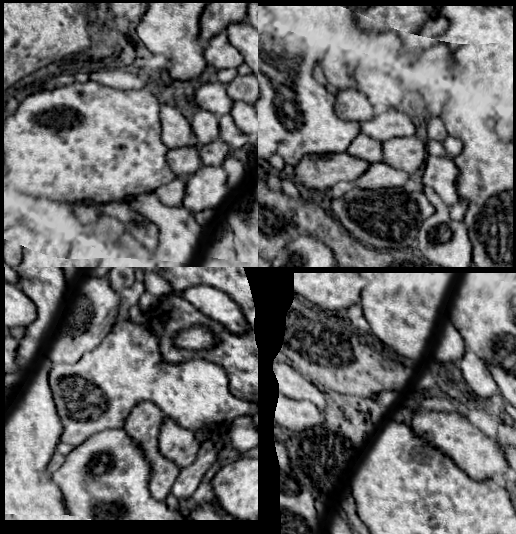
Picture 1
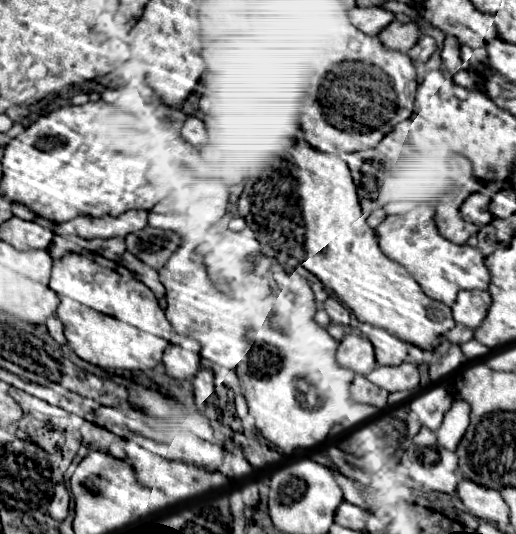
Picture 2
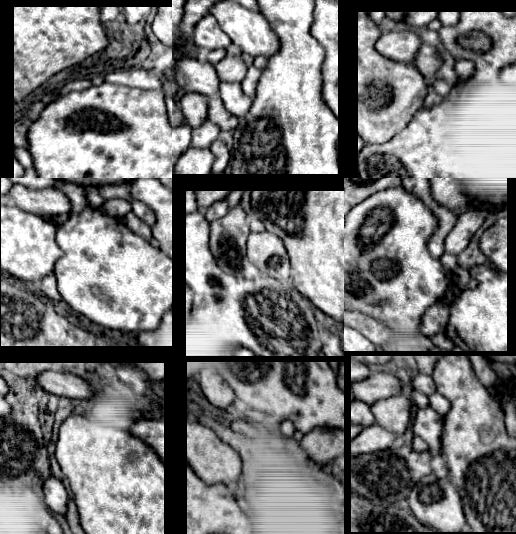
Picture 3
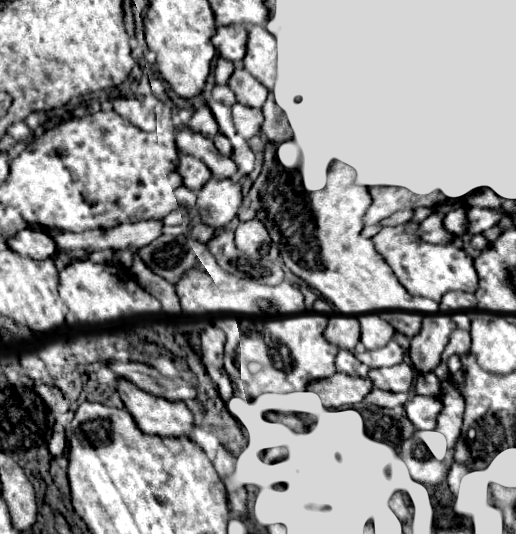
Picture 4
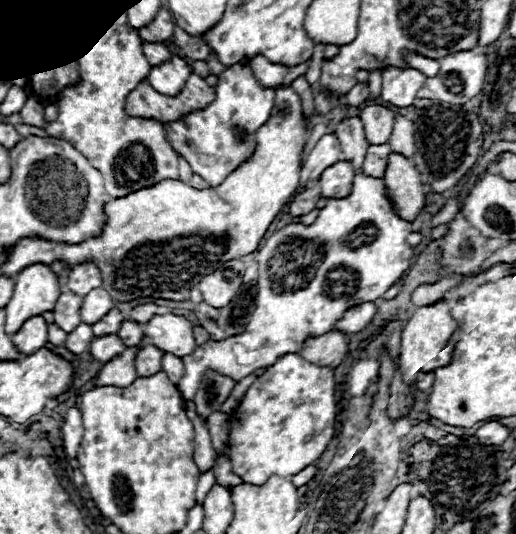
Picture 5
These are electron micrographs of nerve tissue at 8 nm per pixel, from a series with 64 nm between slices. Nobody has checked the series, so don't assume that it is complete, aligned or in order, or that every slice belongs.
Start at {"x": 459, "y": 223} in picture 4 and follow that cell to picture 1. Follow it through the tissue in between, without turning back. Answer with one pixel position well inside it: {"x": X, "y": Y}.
{"x": 181, "y": 446}

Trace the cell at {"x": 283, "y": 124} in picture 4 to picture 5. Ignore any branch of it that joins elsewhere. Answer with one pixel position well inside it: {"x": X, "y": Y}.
{"x": 81, "y": 279}

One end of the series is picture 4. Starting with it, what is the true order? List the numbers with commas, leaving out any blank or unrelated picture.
4, 2, 5, 1, 3

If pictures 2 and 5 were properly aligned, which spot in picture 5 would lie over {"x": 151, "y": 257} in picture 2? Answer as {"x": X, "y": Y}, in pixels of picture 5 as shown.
{"x": 223, "y": 385}

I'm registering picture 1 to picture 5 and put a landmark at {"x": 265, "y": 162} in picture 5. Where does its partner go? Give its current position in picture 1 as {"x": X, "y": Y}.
{"x": 362, "y": 30}

